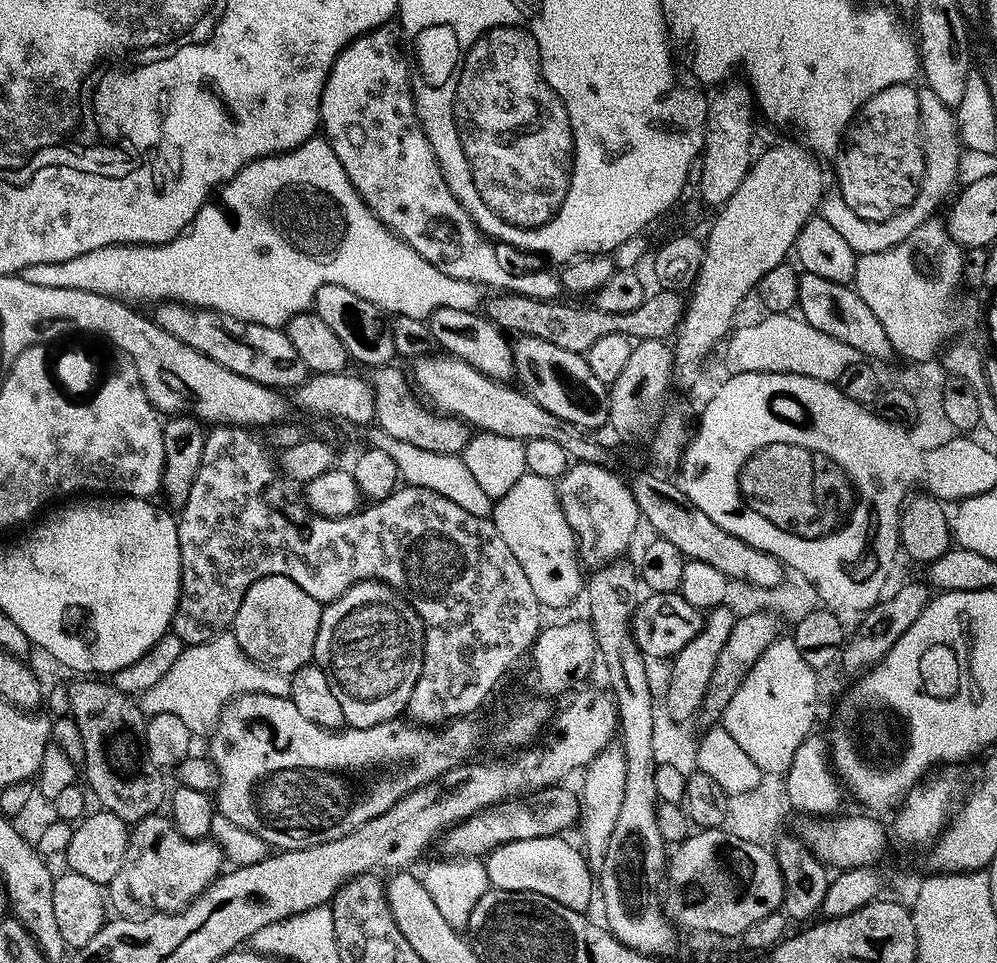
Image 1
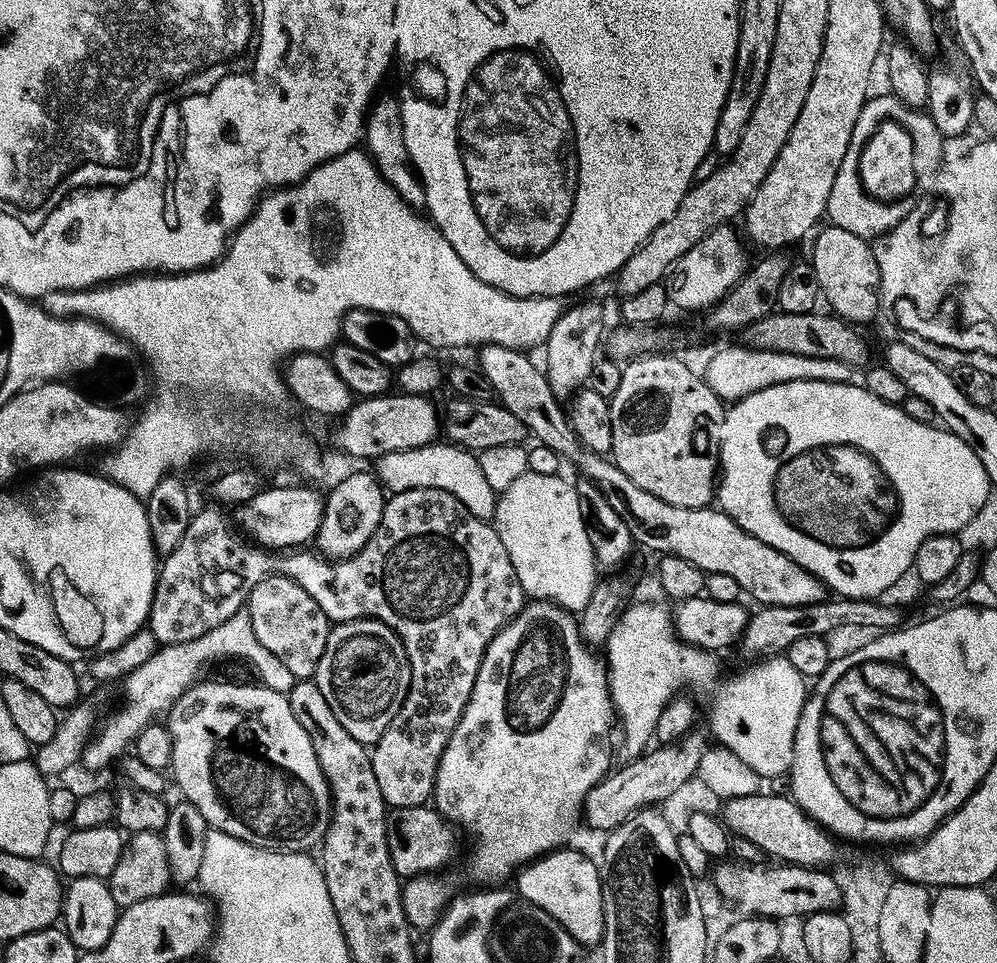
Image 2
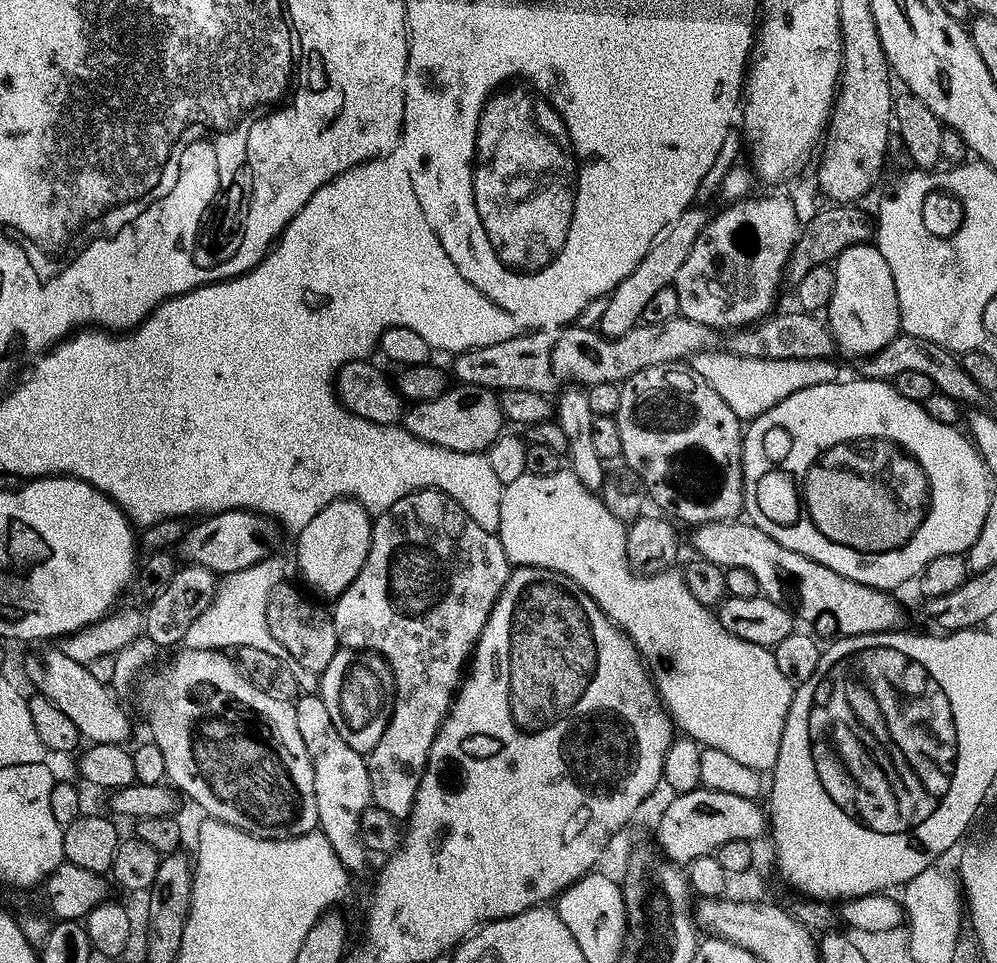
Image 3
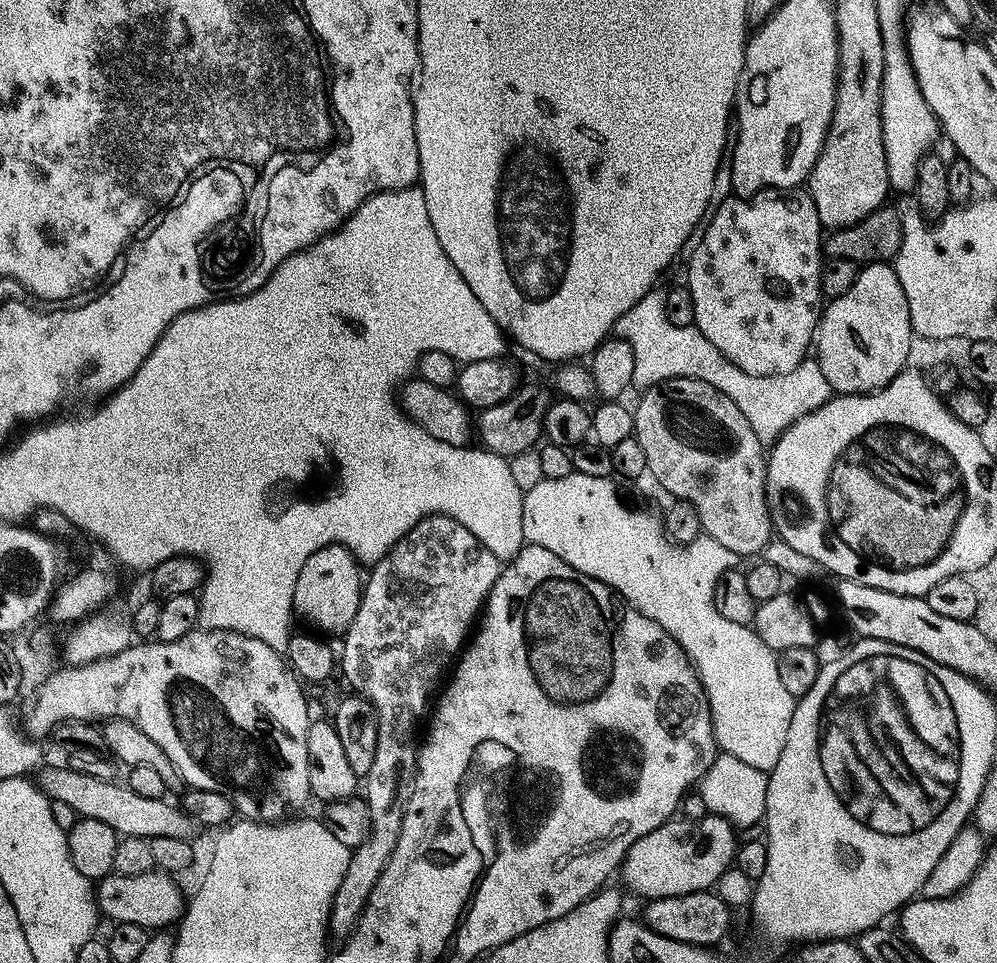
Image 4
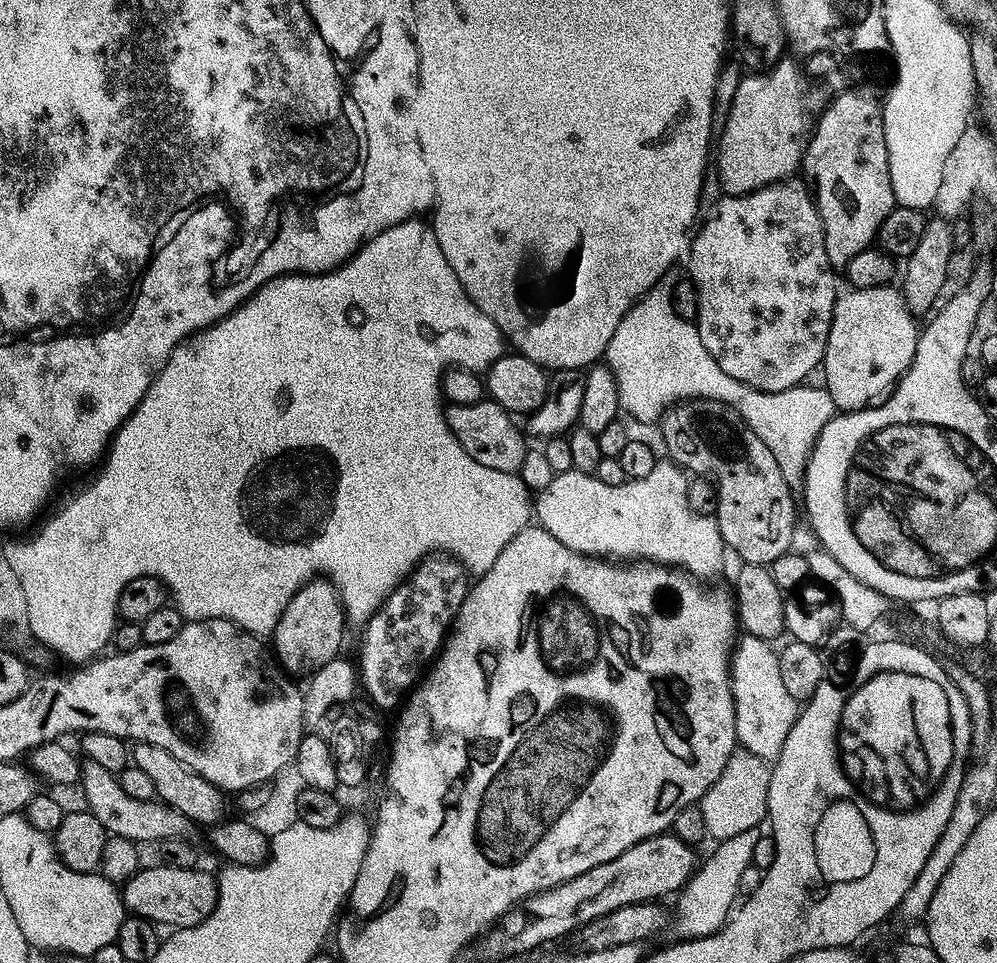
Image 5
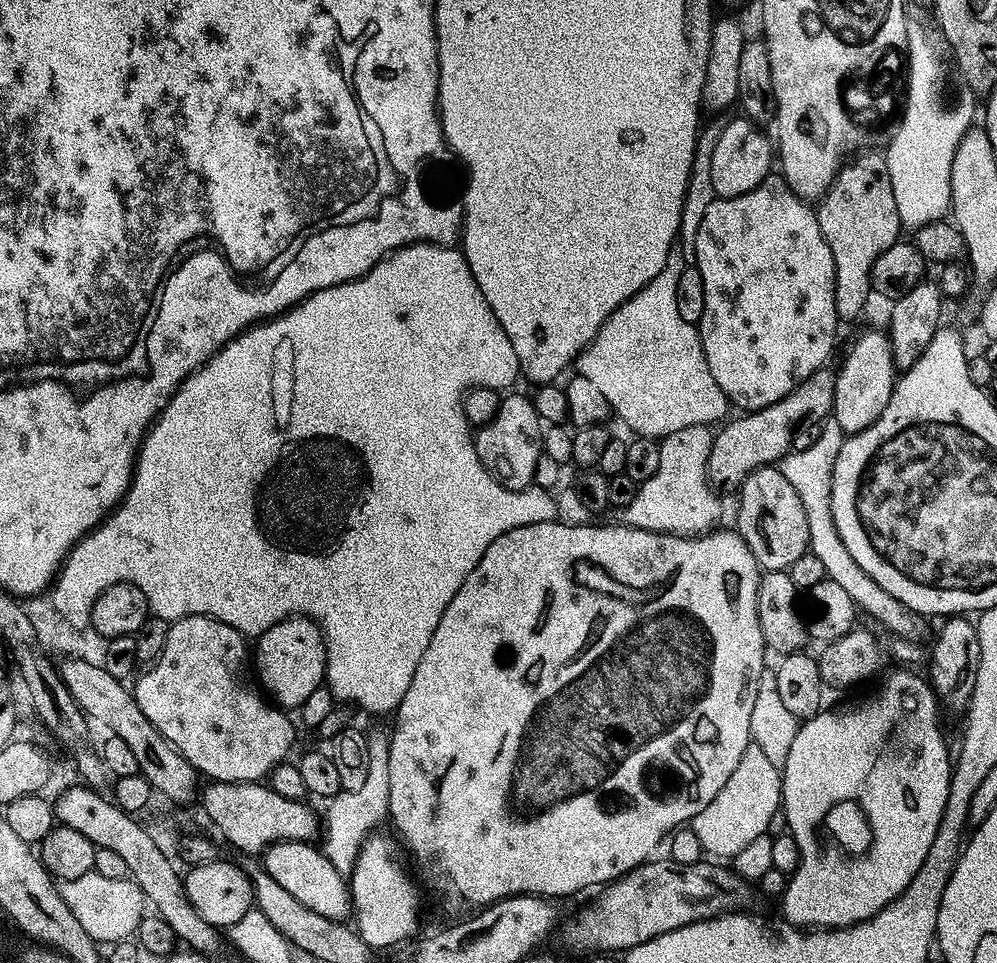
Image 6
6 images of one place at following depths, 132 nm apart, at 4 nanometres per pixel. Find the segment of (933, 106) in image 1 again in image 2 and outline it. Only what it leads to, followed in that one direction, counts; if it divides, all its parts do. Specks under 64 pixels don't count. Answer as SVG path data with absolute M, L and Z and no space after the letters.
M888 92L878 96L876 94L871 95L865 100L864 106L859 112L858 120L855 122L854 133L851 134L850 146L847 147L846 154L843 155L842 166L838 166L838 174L834 174L834 186L830 186L830 198L826 209L827 219L832 219L829 221L835 227L850 230L850 234L858 234L865 238L883 236L884 233L889 232L898 222L902 222L902 218L906 218L906 215L913 212L913 208L919 200L919 195L913 192L891 202L881 202L869 195L861 184L859 176L861 153L877 128L887 119L900 119L910 136L910 140L912 140L912 163L915 172L914 190L917 193L923 194L931 189L936 173L946 160L946 155L944 156L946 139L939 132L927 111L904 107L899 99Z

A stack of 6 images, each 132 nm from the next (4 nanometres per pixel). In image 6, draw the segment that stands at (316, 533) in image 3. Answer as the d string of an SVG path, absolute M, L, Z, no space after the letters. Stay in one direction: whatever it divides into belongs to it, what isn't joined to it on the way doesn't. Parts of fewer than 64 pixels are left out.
M300 614L271 624L255 637L254 672L258 680L260 675L263 691L281 709L299 709L325 679L325 644L319 627Z

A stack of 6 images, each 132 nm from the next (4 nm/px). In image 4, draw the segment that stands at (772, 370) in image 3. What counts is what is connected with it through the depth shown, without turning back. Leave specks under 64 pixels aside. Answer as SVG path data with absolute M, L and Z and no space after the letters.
M660 290L648 292L629 312L623 312L614 325L614 332L632 351L633 381L641 380L641 385L647 386L660 377L673 380L685 376L706 382L714 386L714 390L726 394L726 398L746 414L746 422L754 426L762 442L776 441L795 420L818 410L834 395L820 365L812 358L805 358L792 372L779 372L773 376L738 370L738 366L734 366L734 362L718 351L695 326L674 326L674 322L666 318L664 292Z

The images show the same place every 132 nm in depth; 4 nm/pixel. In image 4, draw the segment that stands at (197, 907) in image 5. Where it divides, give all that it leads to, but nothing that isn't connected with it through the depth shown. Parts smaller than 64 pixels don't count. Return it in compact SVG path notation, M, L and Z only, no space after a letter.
M163 870L146 874L112 872L102 877L94 888L99 915L104 918L109 916L109 921L118 924L133 924L149 930L162 930L175 925L184 914L186 896L180 893L179 886L172 880L175 879Z

